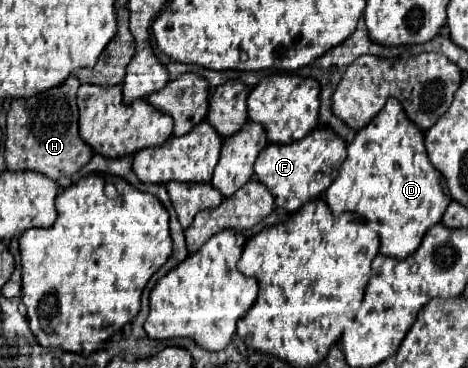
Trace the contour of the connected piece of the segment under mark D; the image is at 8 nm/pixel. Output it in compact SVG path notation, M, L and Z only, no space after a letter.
M390 97L384 109L356 133L338 177L324 199L336 213L352 211L374 221L380 235L380 253L404 259L422 241L422 235L442 219L452 197L440 183L440 171L428 161L424 133L408 119L398 99Z

